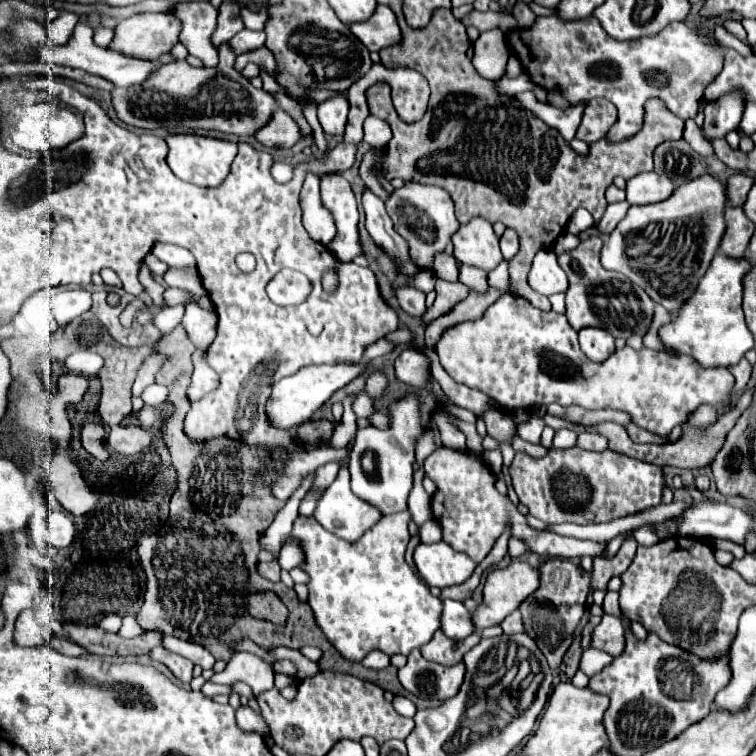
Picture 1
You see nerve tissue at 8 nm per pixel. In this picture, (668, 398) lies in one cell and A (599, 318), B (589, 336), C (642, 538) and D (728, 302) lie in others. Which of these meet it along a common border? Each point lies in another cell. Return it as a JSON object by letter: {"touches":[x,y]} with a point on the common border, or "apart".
{"A":{"touches":[570,325]},"B":{"touches":[586,355]},"C":"apart","D":{"touches":[696,361]}}

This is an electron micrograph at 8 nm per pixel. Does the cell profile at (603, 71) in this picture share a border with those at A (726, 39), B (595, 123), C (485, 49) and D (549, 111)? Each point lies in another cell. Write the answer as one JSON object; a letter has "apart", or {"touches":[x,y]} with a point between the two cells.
{"A":{"touches":[717,40]},"B":{"touches":[612,104]},"C":{"touches":[506,42]},"D":{"touches":[578,103]}}

